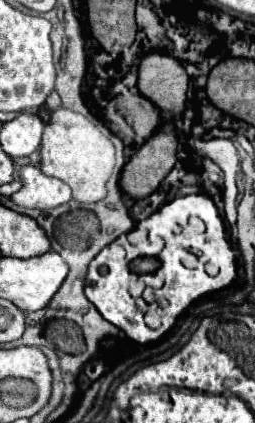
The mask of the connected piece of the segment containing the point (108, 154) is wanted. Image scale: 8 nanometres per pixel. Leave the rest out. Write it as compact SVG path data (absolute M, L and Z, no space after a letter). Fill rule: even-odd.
M59 105L55 111L51 111L51 119L43 127L39 153L41 173L69 185L73 199L81 203L95 203L105 197L105 183L115 165L115 147L87 117Z

